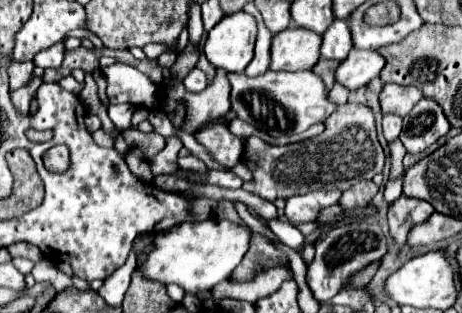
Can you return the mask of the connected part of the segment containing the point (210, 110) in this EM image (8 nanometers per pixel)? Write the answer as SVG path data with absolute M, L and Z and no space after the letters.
M216 69L214 81L200 93L188 93L184 131L194 133L202 123L230 111L230 81L226 69Z

